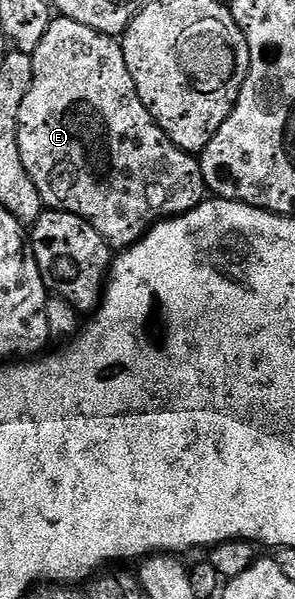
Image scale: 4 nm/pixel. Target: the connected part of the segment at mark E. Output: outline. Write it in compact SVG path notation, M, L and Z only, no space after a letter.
M62 16L52 17L49 24L49 32L37 44L33 60L33 80L29 84L29 92L25 92L25 100L21 100L21 112L19 113L19 131L17 132L17 144L21 148L21 164L25 164L25 172L33 184L37 184L37 192L41 196L44 207L49 210L64 210L73 216L81 216L97 232L107 245L116 251L122 252L135 242L140 242L151 231L152 226L162 222L164 218L174 218L180 214L187 214L193 208L197 208L208 197L209 191L205 184L205 176L201 172L199 158L194 154L187 154L149 116L145 104L141 104L141 96L137 96L137 88L133 84L133 76L125 64L123 47L110 34L102 34L85 24L77 24L77 20L69 20Z

